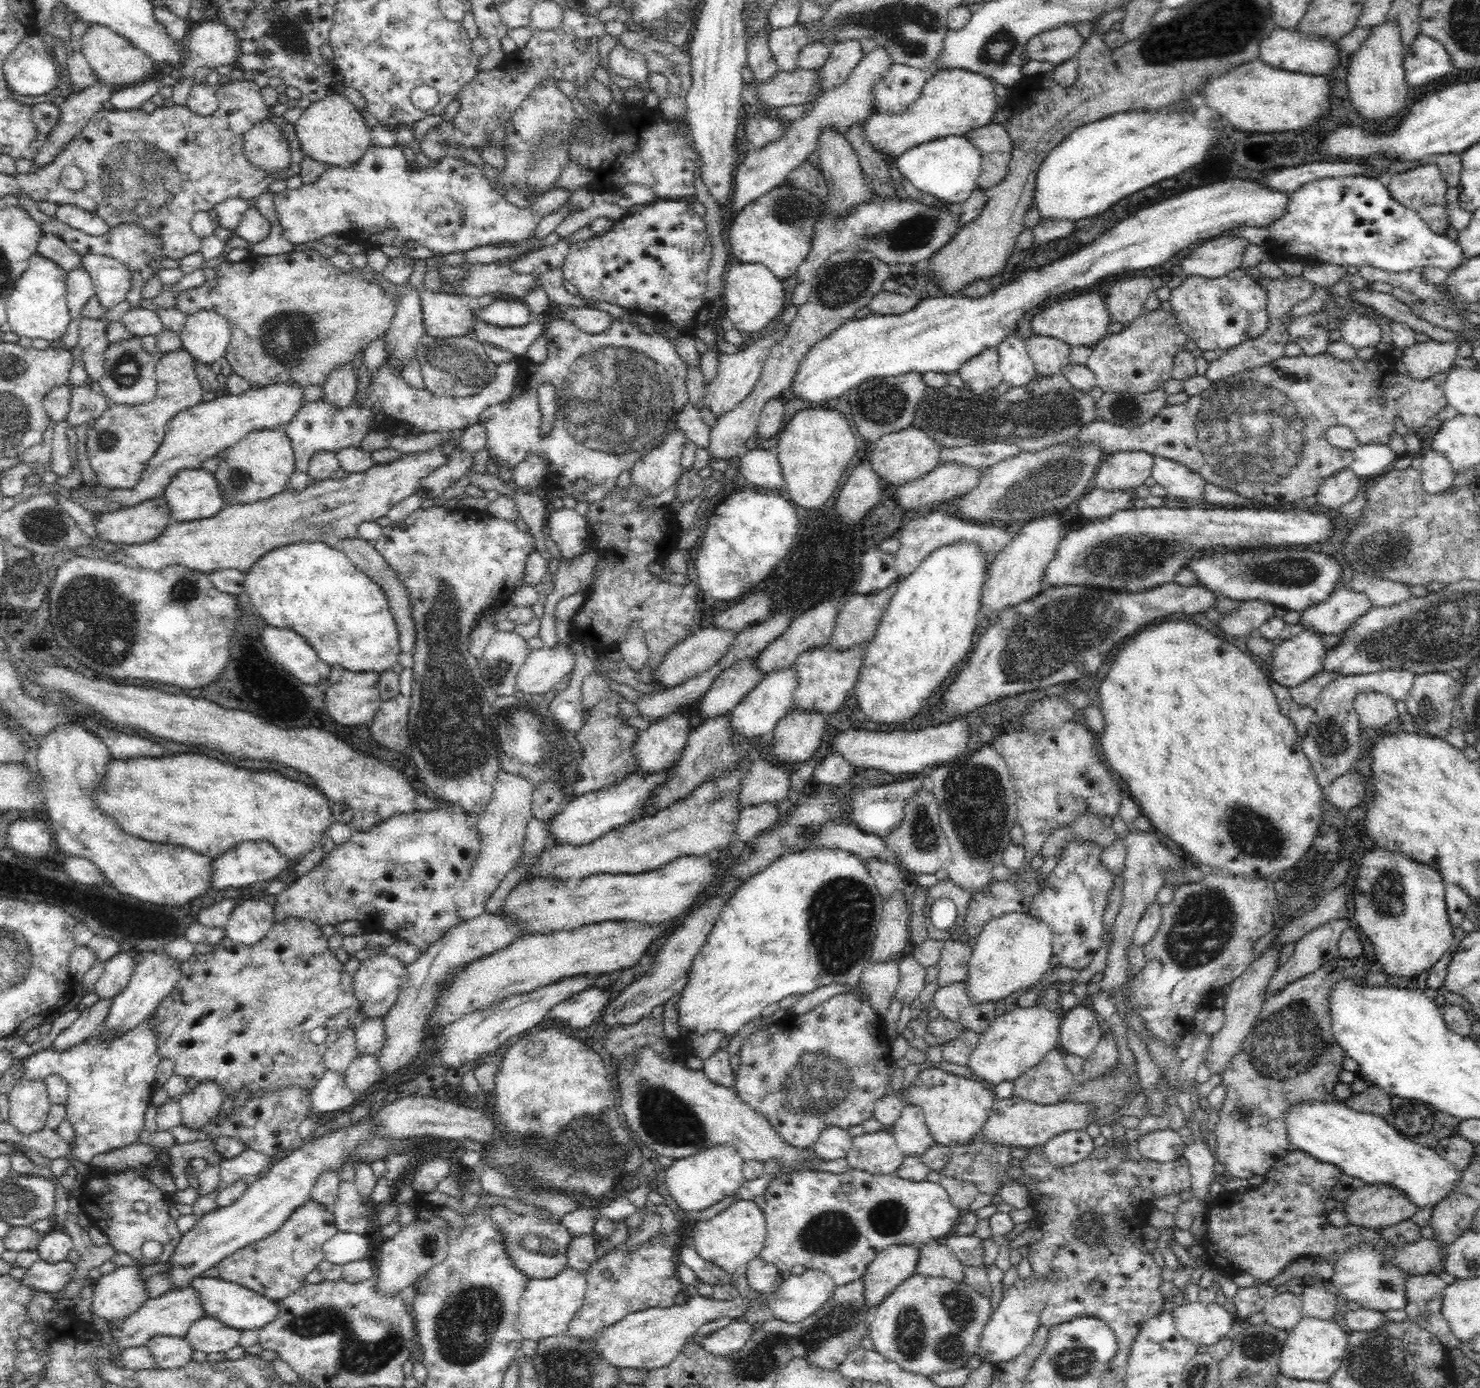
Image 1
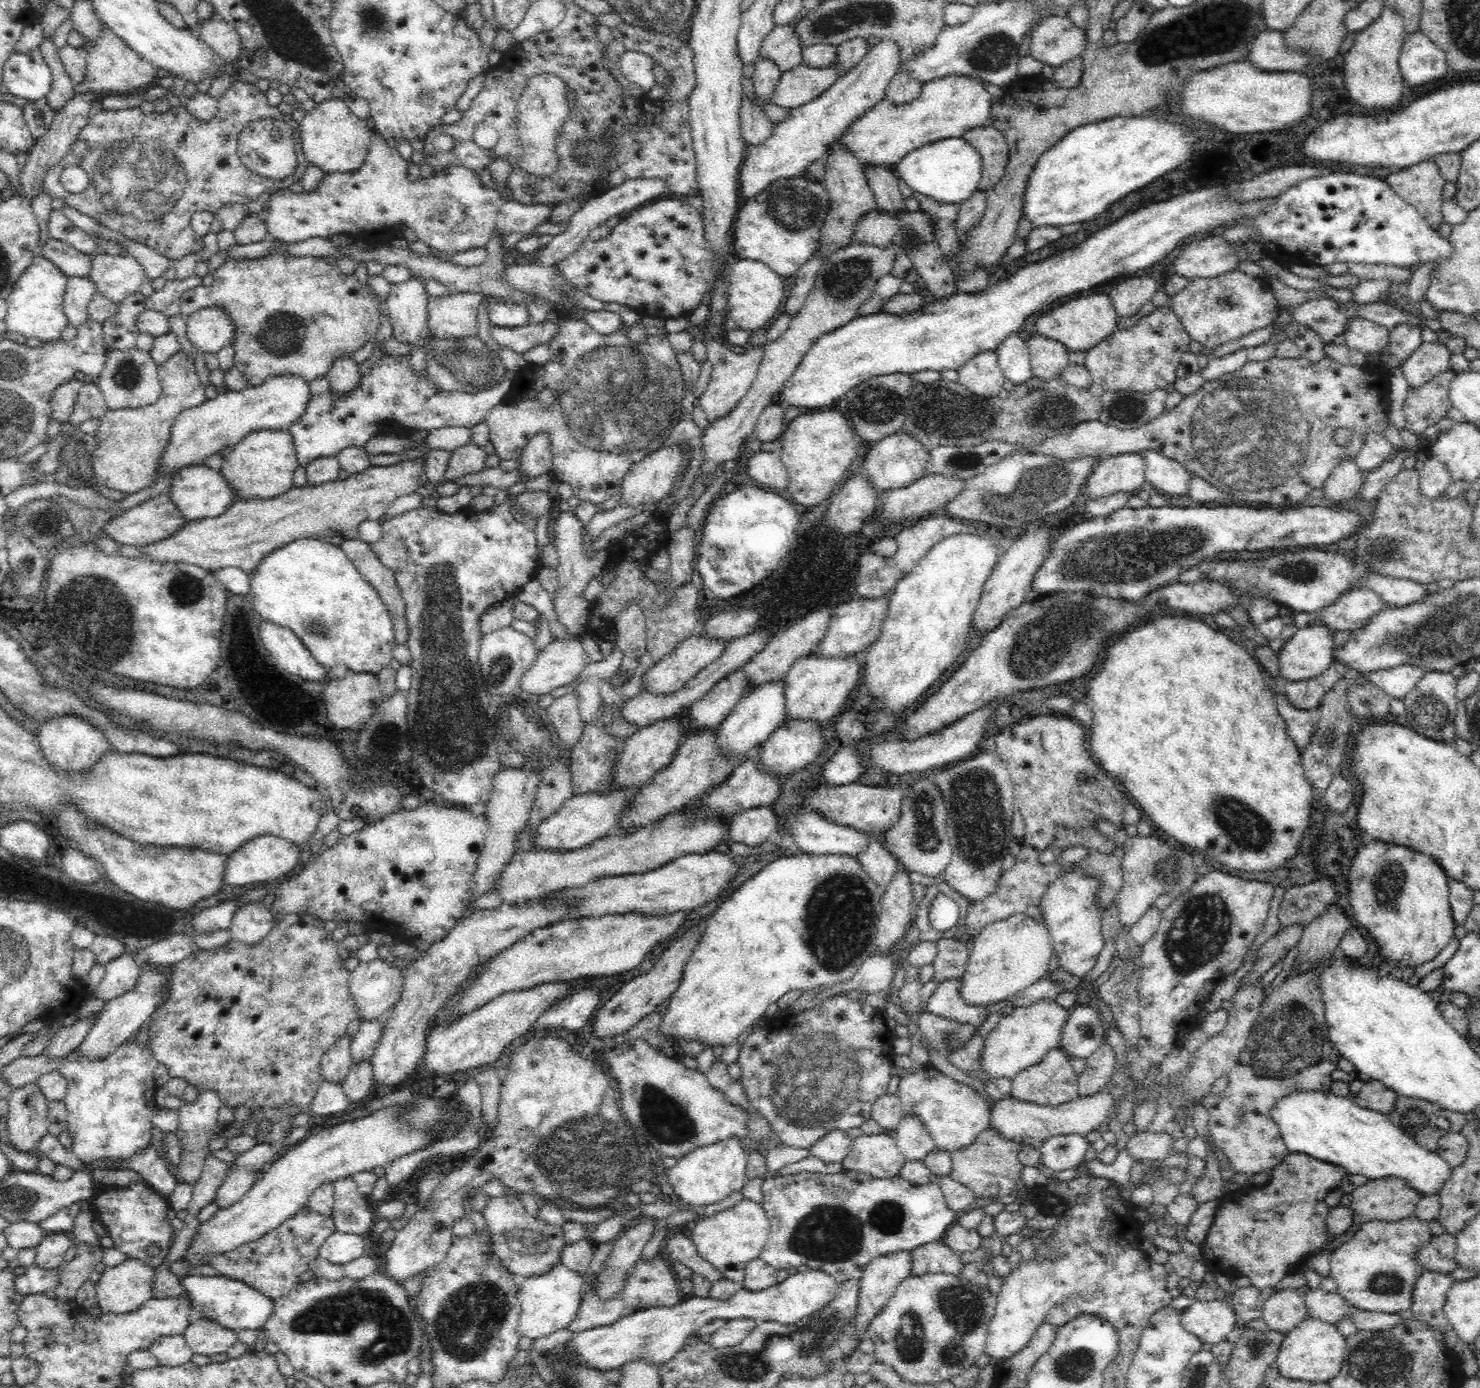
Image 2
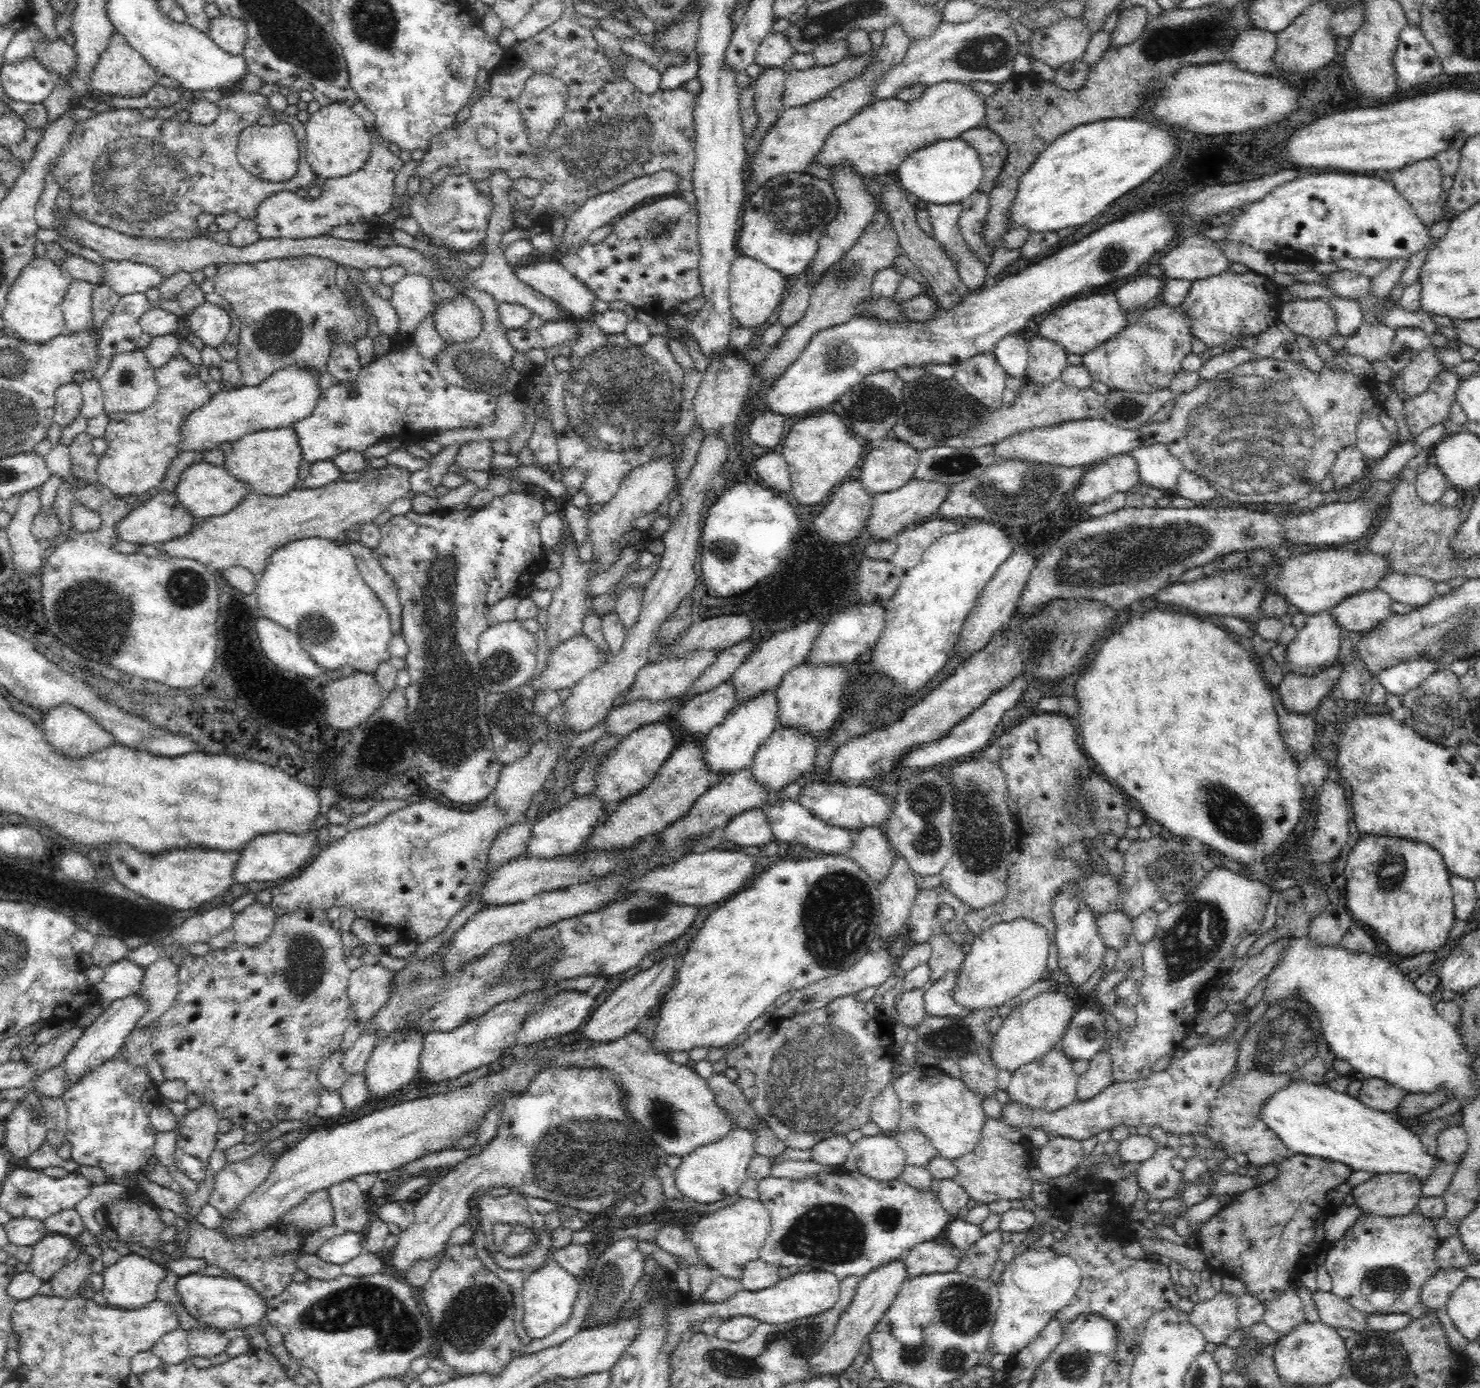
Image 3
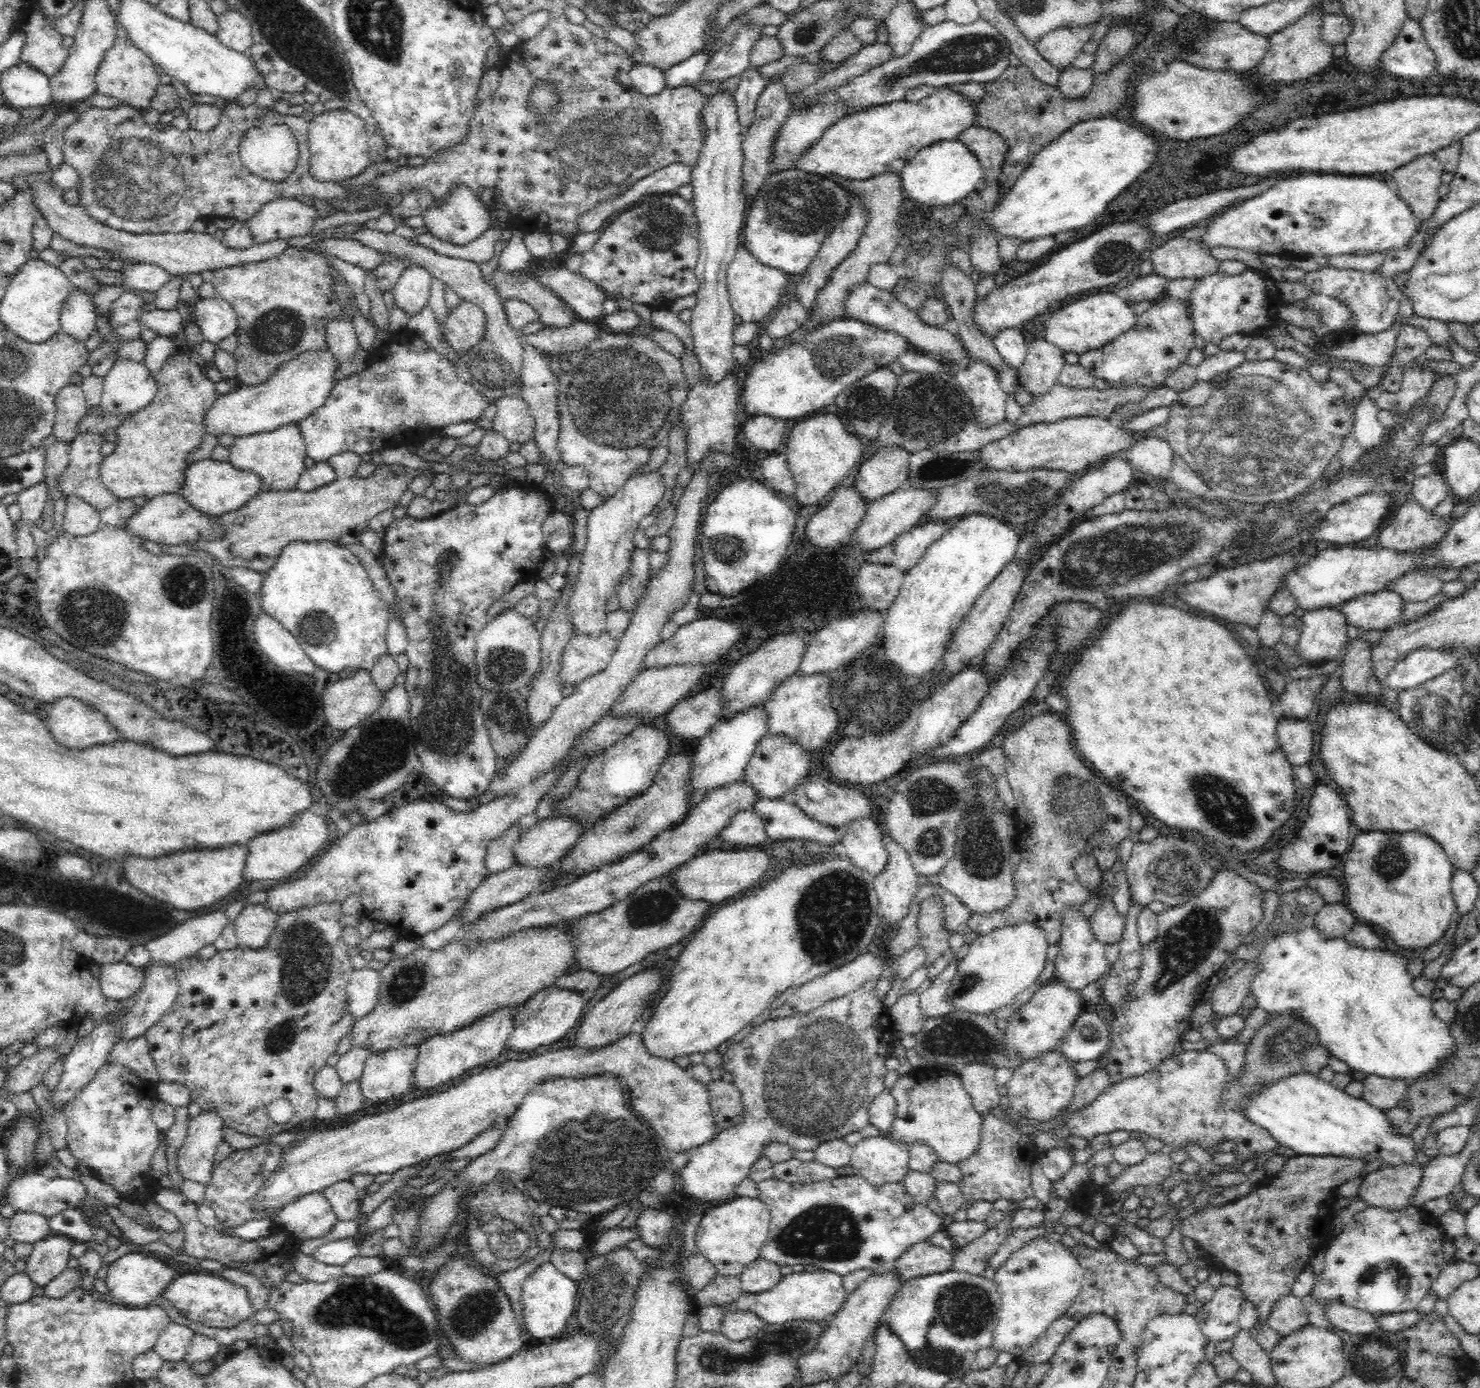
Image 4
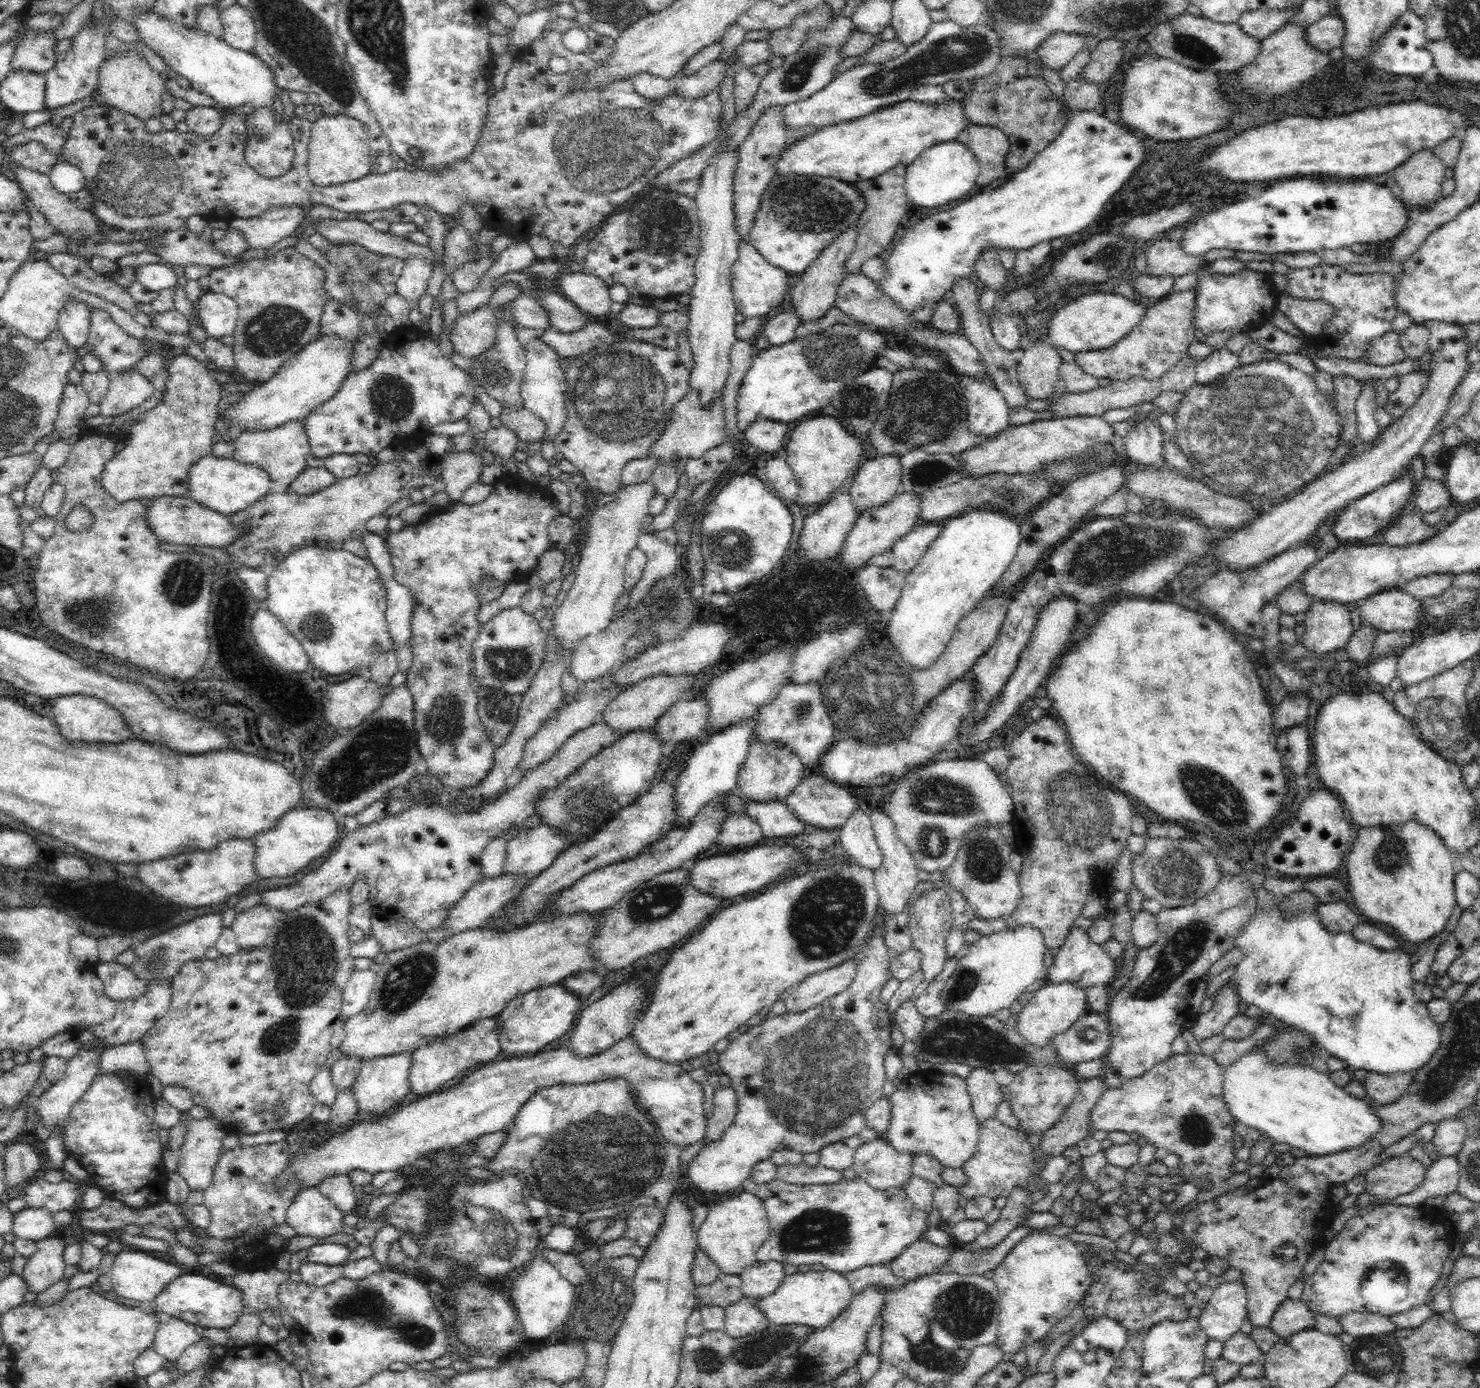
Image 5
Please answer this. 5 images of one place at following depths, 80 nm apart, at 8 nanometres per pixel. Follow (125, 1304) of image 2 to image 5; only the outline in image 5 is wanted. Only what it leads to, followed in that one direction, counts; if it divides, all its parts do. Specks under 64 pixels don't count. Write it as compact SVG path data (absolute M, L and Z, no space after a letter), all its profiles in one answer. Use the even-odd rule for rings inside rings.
M123 1252L116 1256L114 1265L110 1268L109 1279L112 1283L111 1290L122 1298L137 1300L138 1302L150 1302L154 1300L167 1284L182 1275L182 1270L174 1264L168 1264L164 1260L152 1258L146 1252Z

